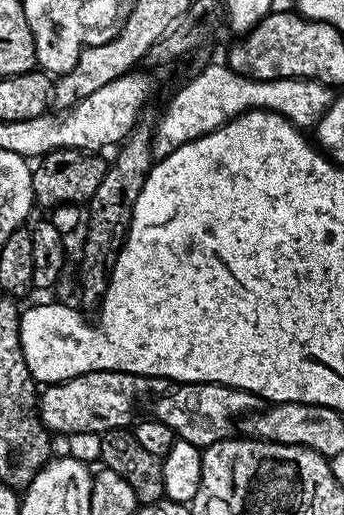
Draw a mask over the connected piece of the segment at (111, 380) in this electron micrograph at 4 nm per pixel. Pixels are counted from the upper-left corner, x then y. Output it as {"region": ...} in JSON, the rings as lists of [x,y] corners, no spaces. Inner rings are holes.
{"region":[[[91,371],[87,375],[73,377],[70,381],[49,383],[39,393],[39,416],[50,434],[68,435],[75,432],[105,434],[109,429],[124,429],[135,421],[133,408],[146,378],[135,373]]]}

